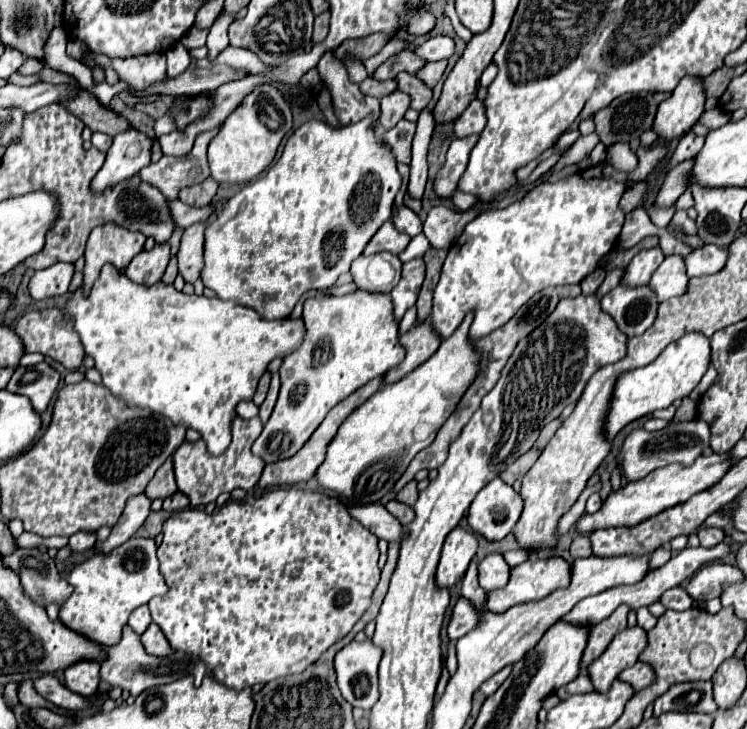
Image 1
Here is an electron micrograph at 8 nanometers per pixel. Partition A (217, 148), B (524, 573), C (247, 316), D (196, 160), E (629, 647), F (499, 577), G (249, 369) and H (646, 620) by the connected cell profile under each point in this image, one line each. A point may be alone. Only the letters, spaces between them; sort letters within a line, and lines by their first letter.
A
B
C G
D
E
F
H

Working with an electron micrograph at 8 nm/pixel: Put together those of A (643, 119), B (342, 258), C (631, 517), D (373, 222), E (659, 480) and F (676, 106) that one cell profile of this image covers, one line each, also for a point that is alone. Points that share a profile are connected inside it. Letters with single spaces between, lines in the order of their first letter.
A
B D
C E
F

